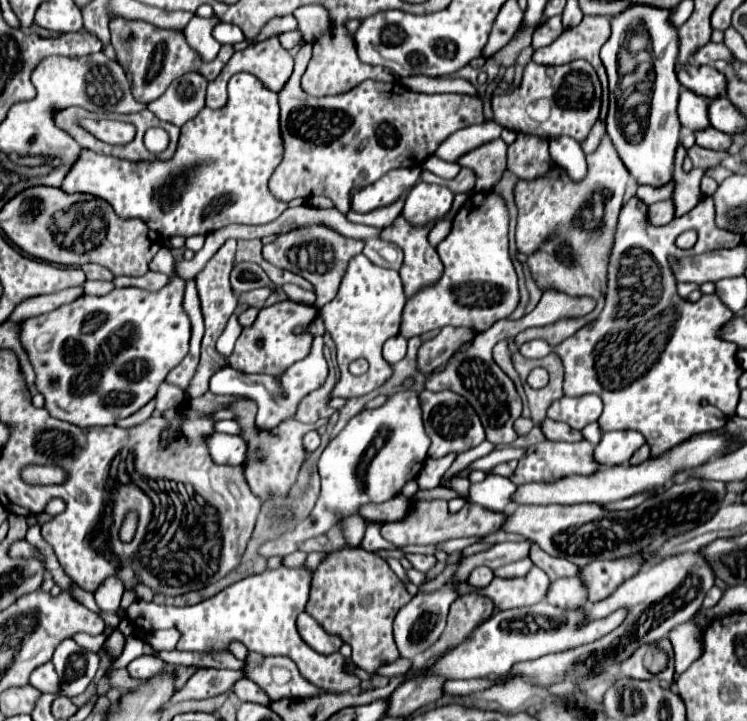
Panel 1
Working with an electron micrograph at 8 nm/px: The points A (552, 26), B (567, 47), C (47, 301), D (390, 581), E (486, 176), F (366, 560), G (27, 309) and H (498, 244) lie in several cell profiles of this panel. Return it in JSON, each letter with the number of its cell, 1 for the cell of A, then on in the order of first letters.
{"A":1,"B":2,"C":3,"D":4,"E":5,"F":4,"G":3,"H":6}

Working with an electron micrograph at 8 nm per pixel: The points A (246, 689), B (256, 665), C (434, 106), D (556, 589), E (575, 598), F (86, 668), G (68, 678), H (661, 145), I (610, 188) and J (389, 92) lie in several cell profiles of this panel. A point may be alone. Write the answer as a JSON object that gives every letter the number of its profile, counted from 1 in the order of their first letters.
{"A":1,"B":2,"C":3,"D":4,"E":4,"F":5,"G":5,"H":6,"I":7,"J":3}

